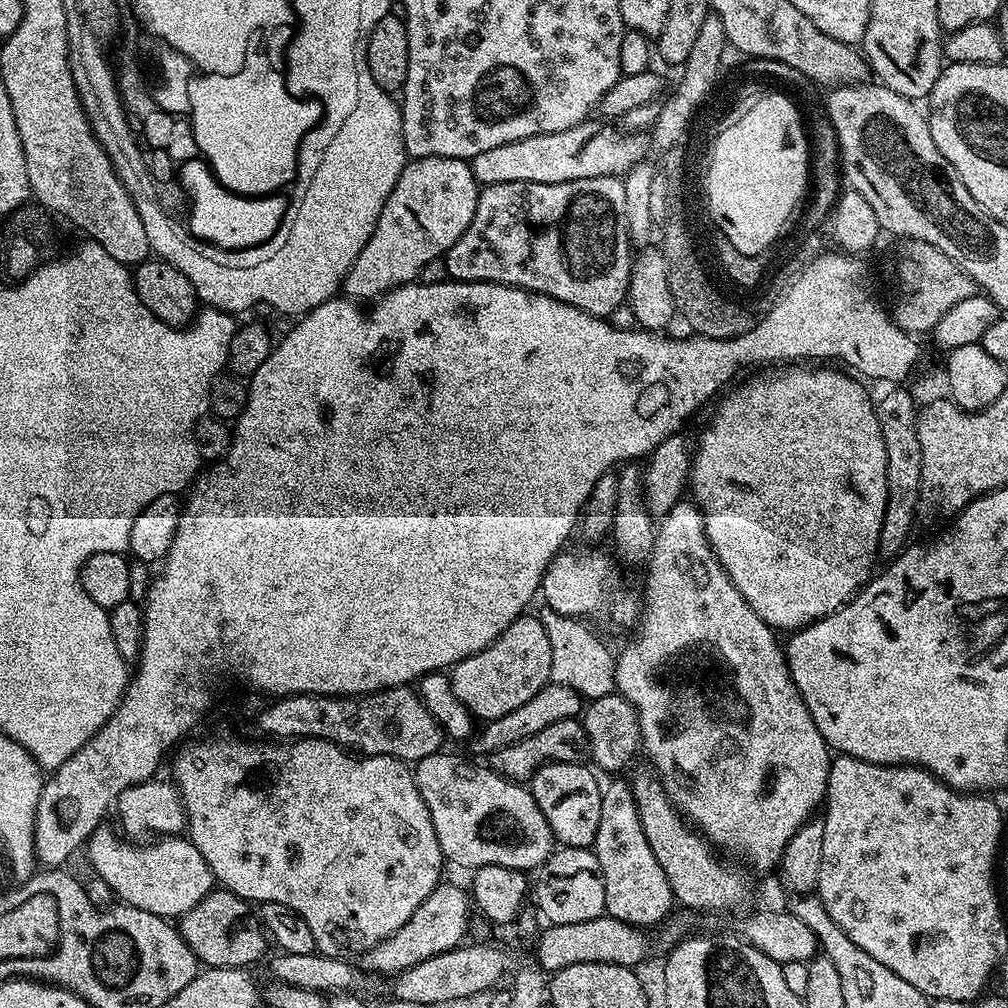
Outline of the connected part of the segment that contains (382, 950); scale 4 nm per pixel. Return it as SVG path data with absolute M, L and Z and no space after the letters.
M441 882L436 885L436 889L410 914L410 922L402 926L390 938L386 938L378 946L374 946L370 951L363 953L363 971L381 972L387 978L395 977L397 974L405 972L410 966L418 966L431 956L437 956L439 952L449 952L452 948L461 947L464 935L468 932L468 911L473 911L474 905L470 899L470 892L467 887L459 888L456 884Z

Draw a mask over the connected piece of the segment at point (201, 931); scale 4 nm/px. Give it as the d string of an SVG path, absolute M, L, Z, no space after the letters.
M217 887L194 910L179 917L180 937L194 950L197 960L204 968L246 968L251 969L270 948L266 935L249 901L238 898L226 888Z

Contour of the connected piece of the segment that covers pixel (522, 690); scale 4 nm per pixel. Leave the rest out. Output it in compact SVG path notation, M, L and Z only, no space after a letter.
M525 614L520 616L505 632L490 646L486 646L478 654L470 654L462 662L452 665L450 669L450 683L452 692L472 712L477 721L487 722L494 718L502 718L502 714L510 714L518 710L525 702L530 702L538 690L542 690L551 681L551 654L549 635L542 626L539 615Z

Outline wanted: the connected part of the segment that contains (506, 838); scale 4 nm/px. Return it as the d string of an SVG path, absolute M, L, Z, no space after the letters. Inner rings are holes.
M447 750L415 761L414 775L418 794L422 794L426 810L430 810L430 822L434 822L440 849L449 865L457 864L460 868L468 868L467 870L475 870L482 866L535 870L553 852L552 831L548 829L542 810L538 810L538 802L534 802L531 791L523 783L507 780L492 771L491 767L484 765L483 768L482 765L471 764L460 756L451 756Z

